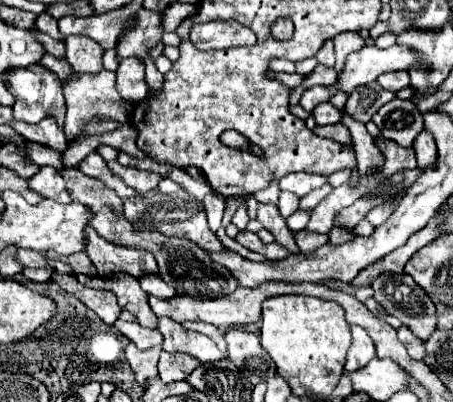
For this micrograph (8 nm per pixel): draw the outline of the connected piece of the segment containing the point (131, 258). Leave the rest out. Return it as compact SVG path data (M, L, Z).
M91 226L85 228L85 254L97 266L97 274L101 278L109 274L131 274L139 278L141 274L157 274L157 262L153 254L145 250L133 250L125 246L115 246L103 240Z

